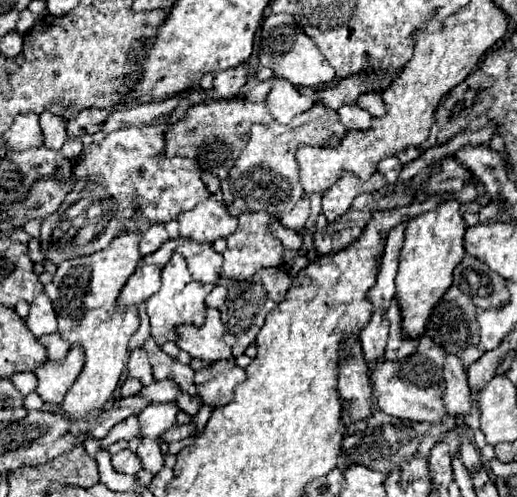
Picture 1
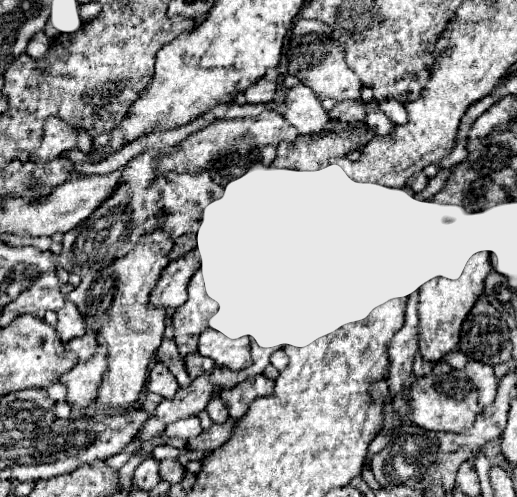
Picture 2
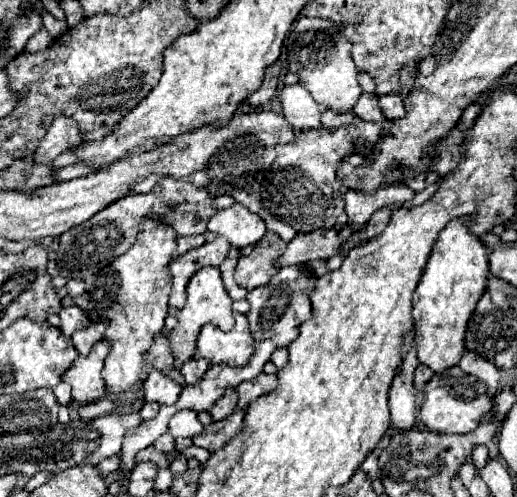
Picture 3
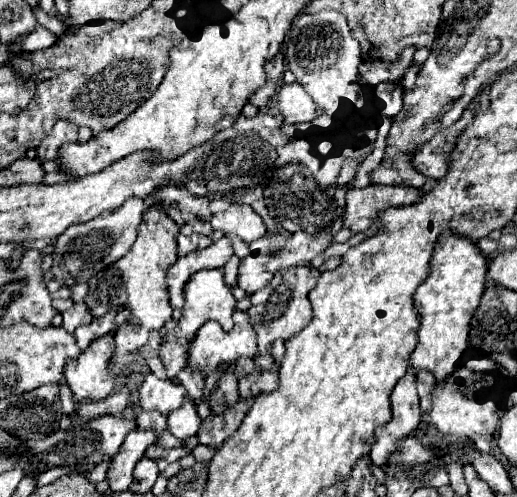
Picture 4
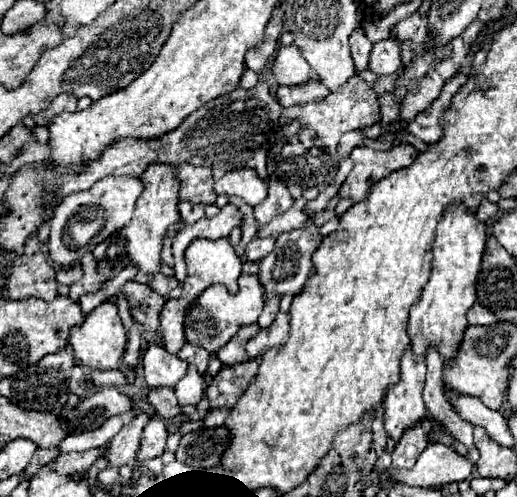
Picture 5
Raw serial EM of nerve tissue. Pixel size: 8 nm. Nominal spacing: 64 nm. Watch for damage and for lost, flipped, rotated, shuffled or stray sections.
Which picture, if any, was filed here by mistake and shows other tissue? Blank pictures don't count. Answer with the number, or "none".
none

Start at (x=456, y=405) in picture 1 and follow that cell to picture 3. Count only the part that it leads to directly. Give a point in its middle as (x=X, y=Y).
(x=486, y=371)

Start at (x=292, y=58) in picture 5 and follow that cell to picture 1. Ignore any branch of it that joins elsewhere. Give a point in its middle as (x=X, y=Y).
(x=284, y=102)

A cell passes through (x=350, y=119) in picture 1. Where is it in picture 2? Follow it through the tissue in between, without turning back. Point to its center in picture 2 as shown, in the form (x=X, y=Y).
(x=377, y=122)

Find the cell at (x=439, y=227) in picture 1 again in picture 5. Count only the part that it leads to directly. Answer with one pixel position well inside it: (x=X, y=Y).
(x=440, y=320)

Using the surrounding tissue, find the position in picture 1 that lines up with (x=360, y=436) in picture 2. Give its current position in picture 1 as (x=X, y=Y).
(x=336, y=425)

